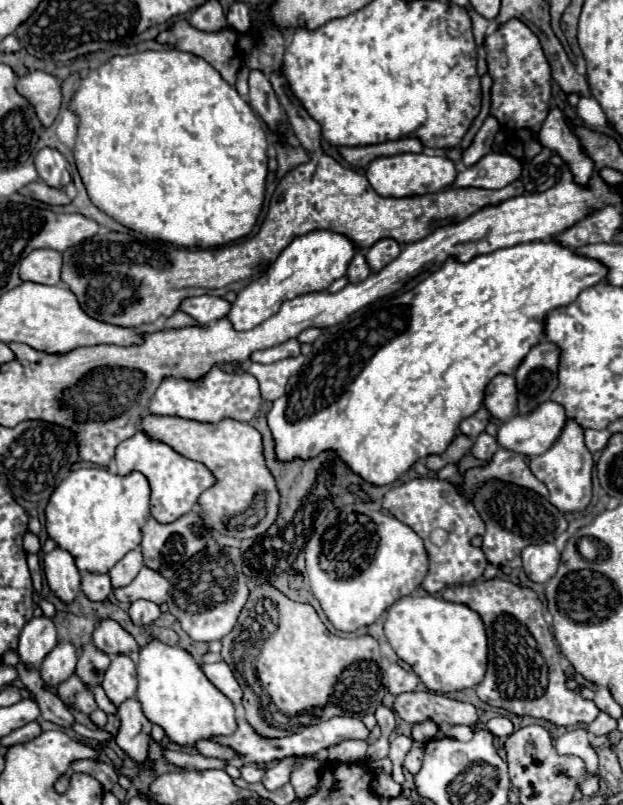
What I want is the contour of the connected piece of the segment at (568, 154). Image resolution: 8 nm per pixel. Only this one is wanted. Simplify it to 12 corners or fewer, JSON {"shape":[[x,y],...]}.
{"shape":[[557,106],[537,134],[541,146],[557,152],[581,184],[593,162],[577,148]]}

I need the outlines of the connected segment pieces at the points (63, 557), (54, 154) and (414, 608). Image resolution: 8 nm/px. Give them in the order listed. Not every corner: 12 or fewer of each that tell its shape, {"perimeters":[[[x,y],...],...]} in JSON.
{"perimeters":[[[57,546],[45,554],[49,588],[71,602],[81,588],[73,556]],[[41,148],[35,168],[45,184],[63,188],[67,160],[57,150]],[[431,594],[387,608],[385,636],[431,692],[485,676],[483,620]]]}

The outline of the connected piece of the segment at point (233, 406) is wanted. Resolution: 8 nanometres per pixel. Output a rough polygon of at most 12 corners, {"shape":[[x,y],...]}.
{"shape":[[213,366],[163,378],[147,414],[249,422],[263,398],[253,374]]}

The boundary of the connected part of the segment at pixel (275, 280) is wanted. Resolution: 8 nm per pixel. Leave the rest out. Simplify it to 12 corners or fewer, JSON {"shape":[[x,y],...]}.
{"shape":[[331,230],[295,238],[237,294],[235,328],[255,328],[281,300],[327,290],[357,246]]}

